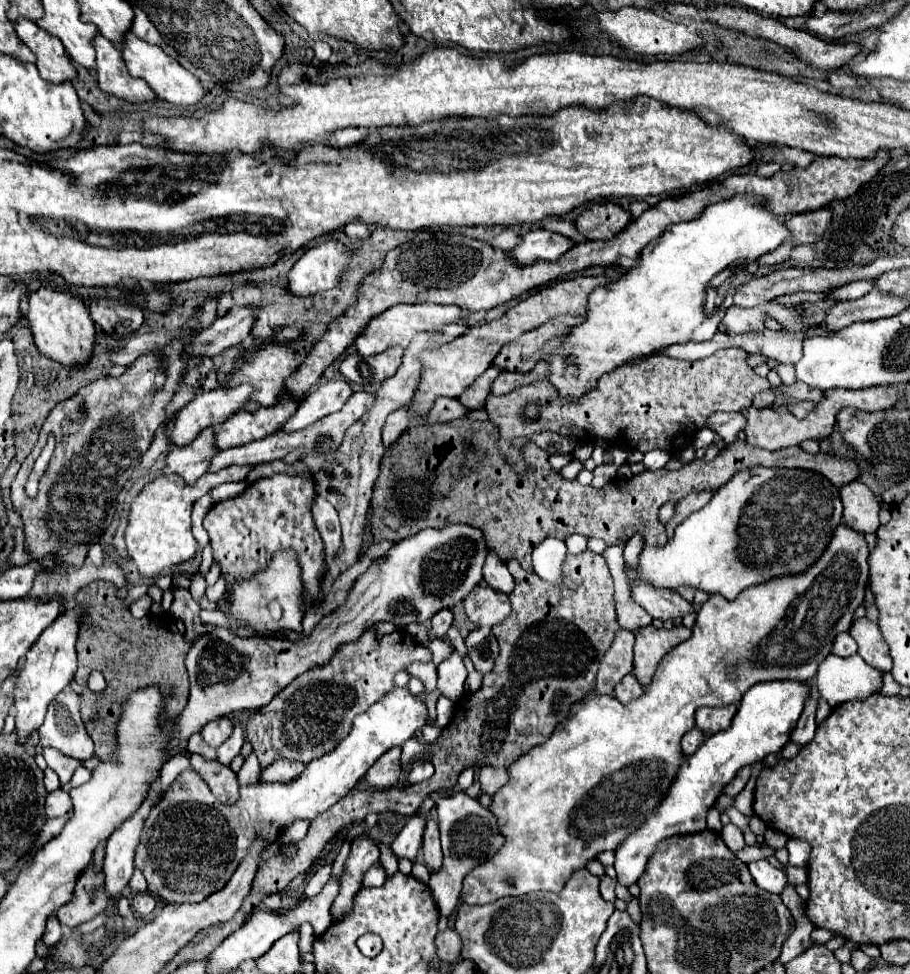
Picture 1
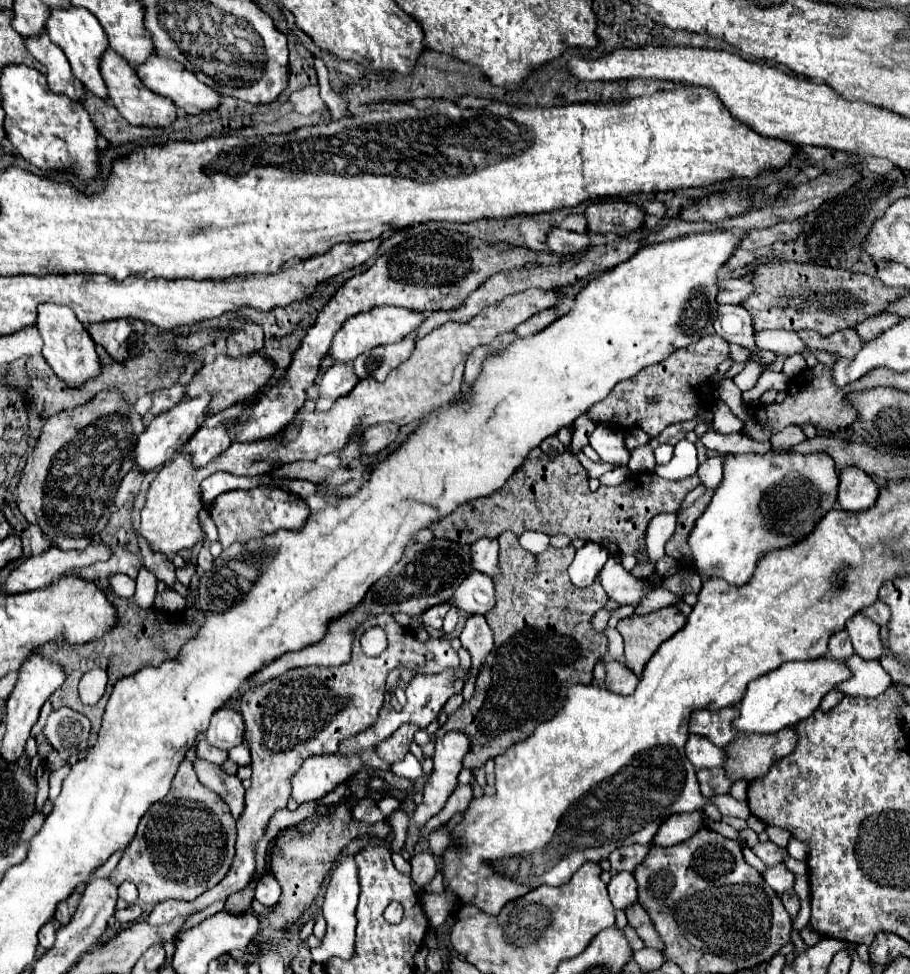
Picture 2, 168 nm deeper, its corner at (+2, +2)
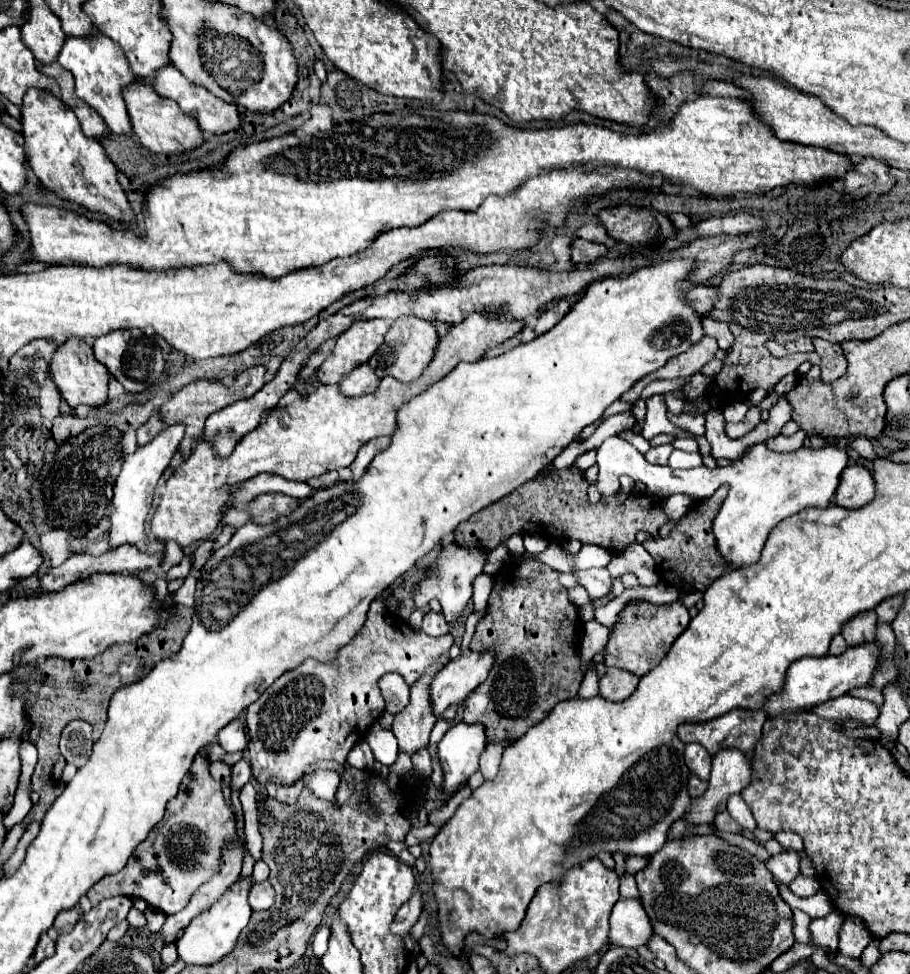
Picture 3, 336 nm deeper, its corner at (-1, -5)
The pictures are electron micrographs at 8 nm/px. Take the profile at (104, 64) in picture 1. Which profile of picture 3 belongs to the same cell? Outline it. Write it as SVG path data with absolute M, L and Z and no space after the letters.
M134 82L124 90L124 94L134 134L148 150L156 154L184 154L204 144L204 134L194 120L194 114L184 114L174 100L158 96L150 84Z

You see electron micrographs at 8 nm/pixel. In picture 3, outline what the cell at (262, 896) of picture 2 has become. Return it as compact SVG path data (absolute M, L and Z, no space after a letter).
M268 880L254 882L248 894L248 902L252 910L268 910L274 904L274 888Z

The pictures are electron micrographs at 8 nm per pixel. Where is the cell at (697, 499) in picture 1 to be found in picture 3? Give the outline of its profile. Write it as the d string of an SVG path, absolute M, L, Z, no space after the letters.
M724 484L710 498L692 504L690 510L670 528L670 534L666 538L654 538L650 542L644 542L644 548L656 560L660 576L662 580L666 580L666 584L672 584L680 592L704 592L716 578L726 572L726 564L722 564L722 556L718 556L712 532L712 520L718 514L726 496L728 486Z

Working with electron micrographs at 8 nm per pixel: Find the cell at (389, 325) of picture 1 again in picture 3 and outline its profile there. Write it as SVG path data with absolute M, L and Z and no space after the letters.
M358 320L352 322L346 332L338 336L330 356L316 372L320 384L338 384L342 376L348 376L352 368L366 364L378 350L388 332L388 324L382 320Z

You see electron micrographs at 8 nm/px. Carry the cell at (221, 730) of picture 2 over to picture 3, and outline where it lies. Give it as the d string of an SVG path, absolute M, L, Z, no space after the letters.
M232 720L218 732L218 742L226 752L242 752L248 744L246 726L242 720Z

